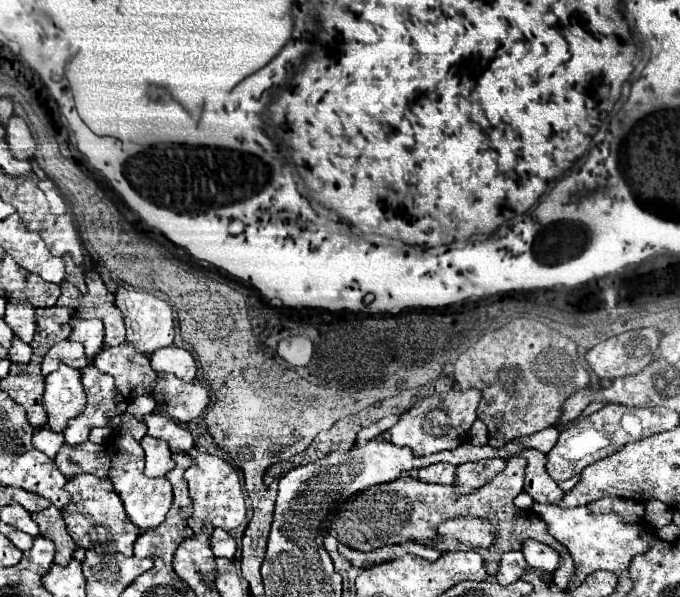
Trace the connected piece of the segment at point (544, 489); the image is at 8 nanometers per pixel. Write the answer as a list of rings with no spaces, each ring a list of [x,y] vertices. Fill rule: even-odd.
[[[522,449],[516,453],[516,457],[526,459],[526,477],[524,477],[524,491],[536,501],[536,503],[552,503],[564,497],[564,491],[558,487],[558,483],[548,475],[544,463],[546,455],[536,449]]]

